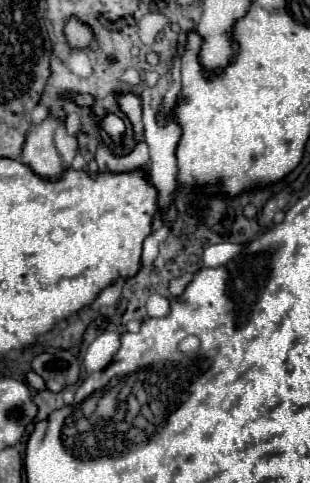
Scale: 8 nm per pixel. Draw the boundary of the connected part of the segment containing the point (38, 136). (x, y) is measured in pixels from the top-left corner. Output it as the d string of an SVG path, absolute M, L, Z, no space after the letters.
M46 116L30 130L20 160L24 160L36 174L56 178L72 164L76 150L78 138L66 130L66 120Z

